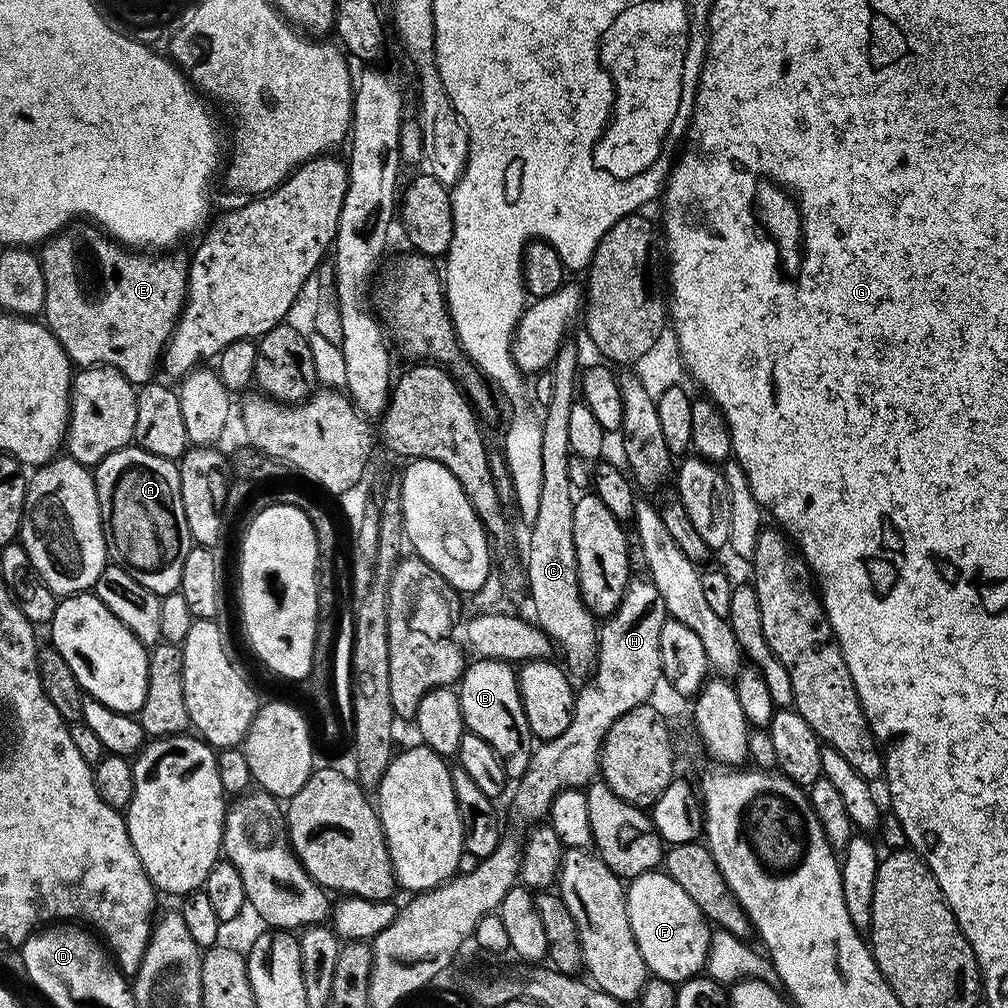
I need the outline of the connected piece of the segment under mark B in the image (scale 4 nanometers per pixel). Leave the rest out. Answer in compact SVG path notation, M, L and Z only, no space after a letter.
M477 659L475 663L473 668L472 665L465 667L458 681L464 727L495 750L503 763L505 777L519 778L528 768L528 757L534 751L534 737L526 722L517 669L502 660Z

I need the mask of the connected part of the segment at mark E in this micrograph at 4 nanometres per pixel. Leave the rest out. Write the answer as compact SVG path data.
M73 222L56 233L39 249L42 274L46 278L46 302L43 323L58 338L62 350L73 365L85 368L116 368L134 386L149 383L176 329L188 295L188 266L185 257L176 254L141 254L105 234L91 222Z

